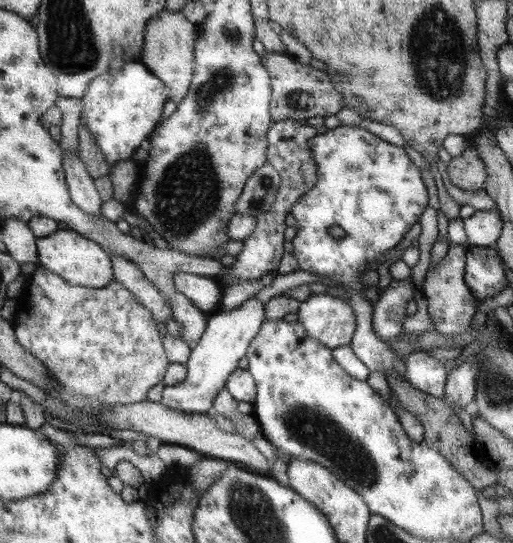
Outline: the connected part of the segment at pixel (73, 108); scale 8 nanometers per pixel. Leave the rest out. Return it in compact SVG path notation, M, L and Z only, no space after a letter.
M63 96L55 102L62 113L61 148L78 154L78 128L81 124L82 106L81 99Z

